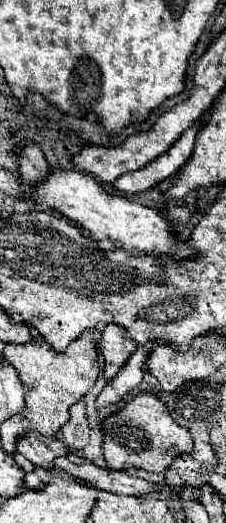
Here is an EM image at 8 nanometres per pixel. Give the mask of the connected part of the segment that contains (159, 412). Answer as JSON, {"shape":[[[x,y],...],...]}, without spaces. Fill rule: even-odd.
{"shape":[[[140,393],[124,409],[108,417],[104,425],[104,457],[108,469],[144,469],[150,473],[166,471],[176,457],[192,453],[192,435],[186,427],[180,427],[172,417],[168,407],[156,399],[152,393]]]}

